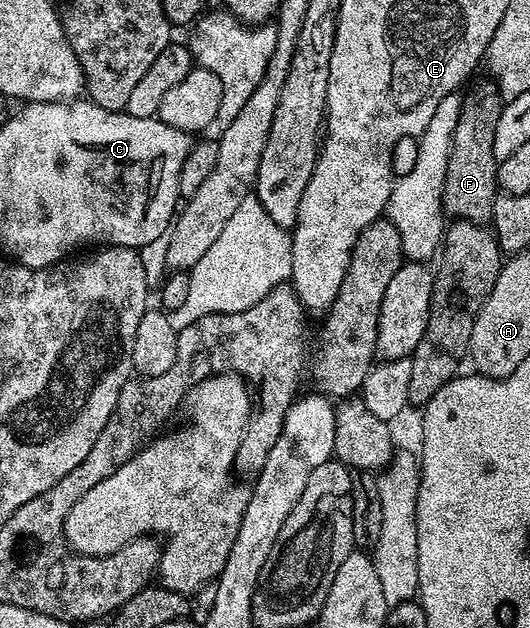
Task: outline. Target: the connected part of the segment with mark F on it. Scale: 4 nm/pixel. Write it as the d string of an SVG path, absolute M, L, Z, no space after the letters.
M495 83L476 88L461 103L458 122L452 135L444 179L444 211L458 220L488 222L492 219L492 204L498 195L497 160L494 158L494 126L500 117L502 97Z

